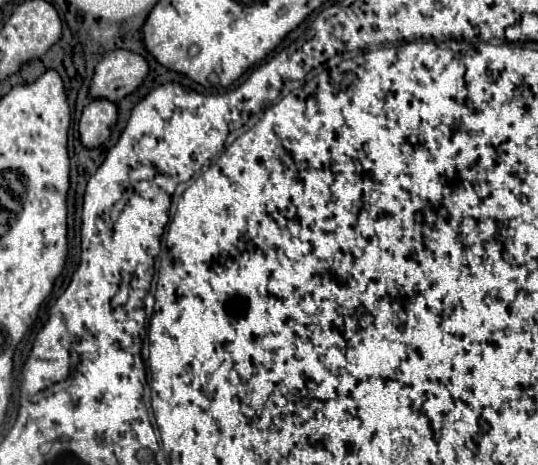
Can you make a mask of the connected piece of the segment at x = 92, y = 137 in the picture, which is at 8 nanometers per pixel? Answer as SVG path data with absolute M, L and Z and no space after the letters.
M93 99L81 115L79 133L81 143L89 149L99 147L109 135L117 121L117 103L109 99Z

